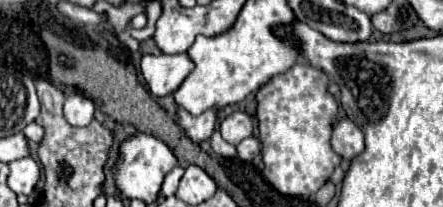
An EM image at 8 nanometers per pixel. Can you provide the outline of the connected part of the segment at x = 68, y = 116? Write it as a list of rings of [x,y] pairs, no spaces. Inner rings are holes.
[[[71,94],[65,98],[63,112],[65,112],[65,120],[71,126],[87,126],[93,120],[95,104],[85,94]]]

